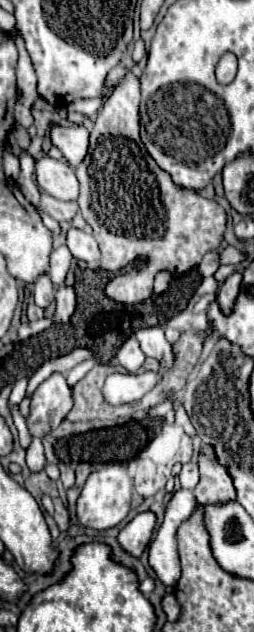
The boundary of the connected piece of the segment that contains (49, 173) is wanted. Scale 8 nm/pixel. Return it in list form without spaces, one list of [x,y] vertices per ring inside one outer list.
[[[43,156],[35,162],[35,174],[37,184],[43,192],[51,194],[57,200],[77,200],[79,182],[75,170],[67,162]]]

